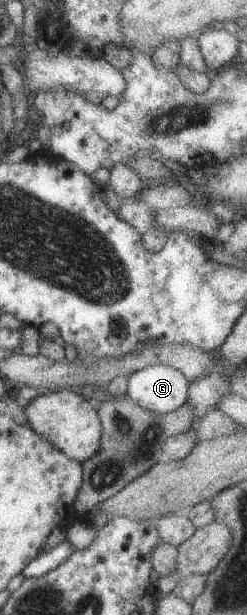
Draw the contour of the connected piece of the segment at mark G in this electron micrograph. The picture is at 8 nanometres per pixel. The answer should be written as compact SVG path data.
M151 365L128 376L125 396L142 409L168 413L187 402L189 381L174 368Z

